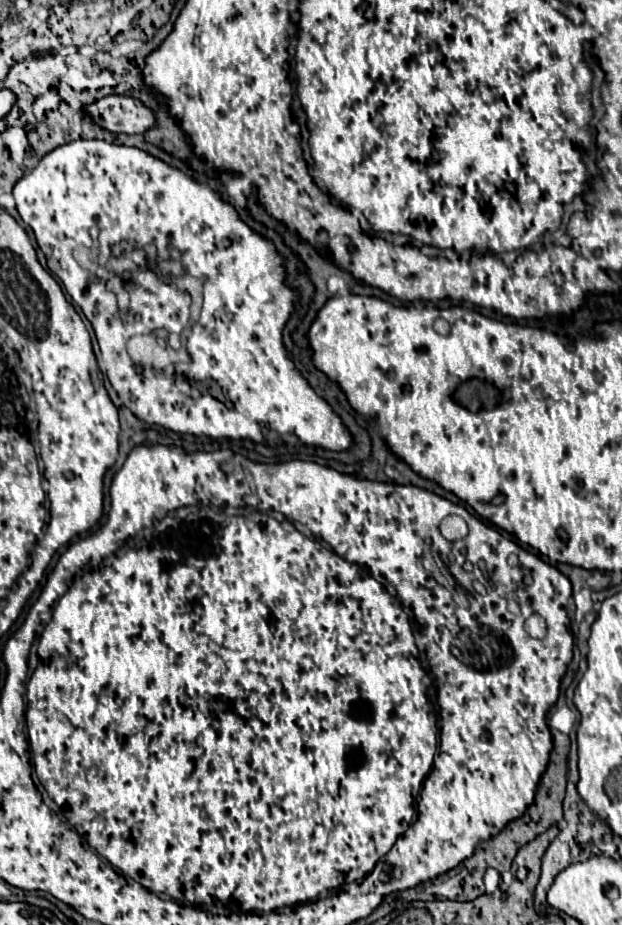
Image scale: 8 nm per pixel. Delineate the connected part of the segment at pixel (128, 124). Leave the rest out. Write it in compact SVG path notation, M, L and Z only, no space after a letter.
M106 96L86 106L86 110L92 114L96 124L116 134L144 134L156 126L154 110L130 96Z

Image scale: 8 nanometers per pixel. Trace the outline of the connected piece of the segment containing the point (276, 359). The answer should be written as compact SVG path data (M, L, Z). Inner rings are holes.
M74 140L44 154L38 166L14 184L12 196L20 218L34 230L38 248L44 252L50 272L62 280L66 292L92 322L106 376L118 392L122 406L138 420L158 424L178 434L208 436L214 440L248 438L252 442L262 442L264 432L268 430L276 434L294 434L302 444L324 450L344 452L352 448L354 438L344 420L314 392L314 388L296 370L296 364L284 348L282 330L290 322L294 306L300 300L300 290L286 284L288 272L284 258L278 254L272 240L252 230L238 216L236 208L230 202L224 202L222 196L208 184L198 182L196 178L134 146L112 144L106 140ZM122 240L132 240L138 246L154 244L158 250L166 250L168 244L172 244L182 252L182 262L190 268L190 274L202 278L204 306L196 326L192 326L192 332L184 340L184 348L188 350L192 362L172 364L160 374L154 374L154 370L140 368L130 360L126 352L126 340L130 336L138 332L152 332L156 328L164 328L178 336L186 328L190 296L178 292L172 284L138 284L140 288L134 288L134 308L130 308L126 316L120 316L116 296L104 288L104 262L112 254L110 246ZM78 248L84 248L96 264L94 270L88 270L88 260L84 260L84 264L74 256Z

